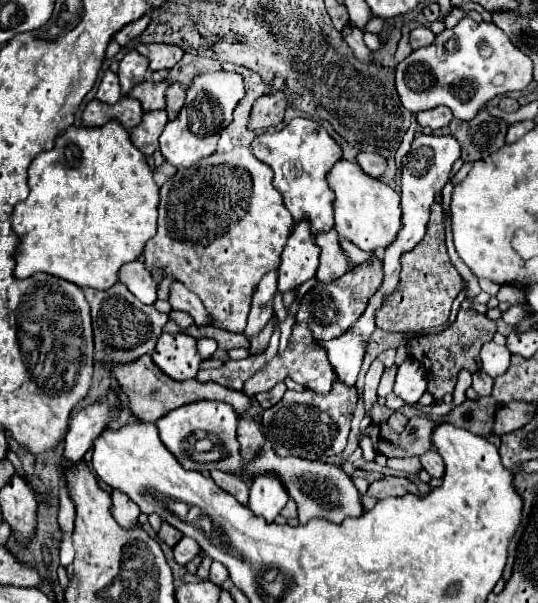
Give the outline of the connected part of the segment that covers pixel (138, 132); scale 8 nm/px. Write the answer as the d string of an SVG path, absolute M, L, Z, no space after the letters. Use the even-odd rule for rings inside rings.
M152 110L146 112L142 122L130 132L130 138L136 148L144 152L144 156L150 156L158 148L158 138L168 122L166 110Z

